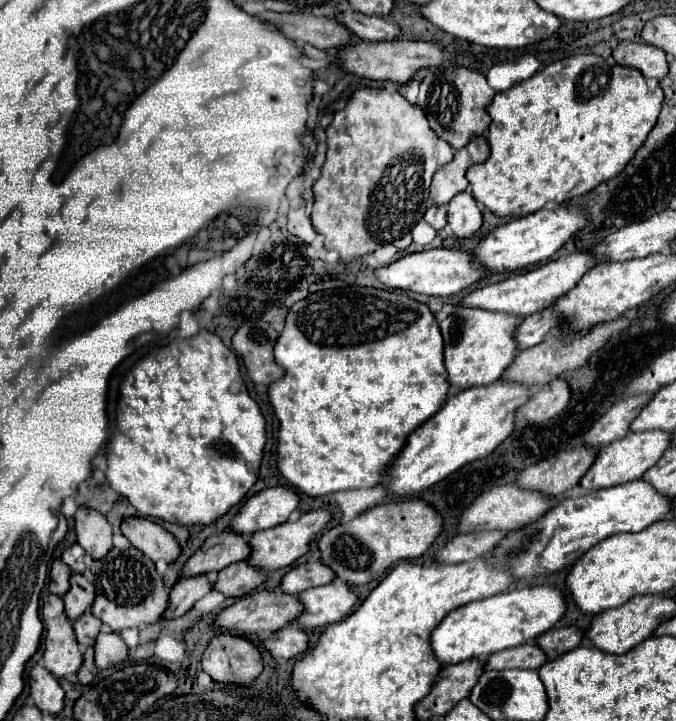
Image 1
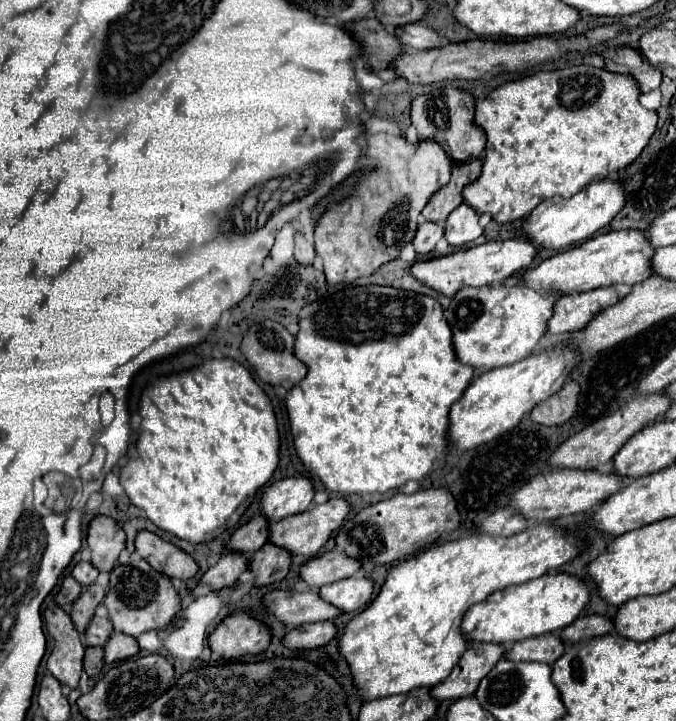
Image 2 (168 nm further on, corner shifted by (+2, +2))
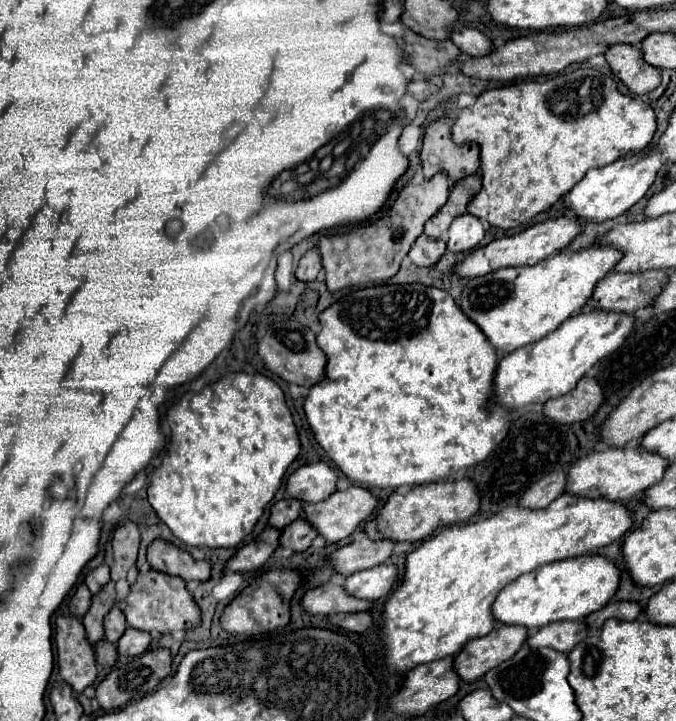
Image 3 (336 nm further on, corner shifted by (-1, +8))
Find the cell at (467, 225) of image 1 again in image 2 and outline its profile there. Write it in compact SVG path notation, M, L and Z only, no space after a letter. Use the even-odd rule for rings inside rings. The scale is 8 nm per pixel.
M467 203L459 205L459 209L455 209L451 217L445 221L445 239L453 247L475 241L481 233L483 229L479 227L479 215Z

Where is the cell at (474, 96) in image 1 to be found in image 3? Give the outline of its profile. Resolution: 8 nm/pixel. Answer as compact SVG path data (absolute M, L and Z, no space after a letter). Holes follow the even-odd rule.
M442 115L434 119L424 133L420 159L424 177L430 179L438 171L446 171L454 181L462 175L470 175L480 167L480 149L476 143L454 143L452 141L452 117Z

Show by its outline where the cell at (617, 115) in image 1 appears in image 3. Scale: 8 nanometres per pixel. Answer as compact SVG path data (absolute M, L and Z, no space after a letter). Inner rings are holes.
M576 69L546 81L520 81L488 89L478 95L474 105L458 113L452 127L452 139L456 143L472 141L480 145L482 191L472 197L468 211L478 219L486 219L494 227L518 227L556 203L586 175L588 169L610 165L628 153L646 149L654 131L656 115L652 107L638 97L620 93L616 81L596 69Z

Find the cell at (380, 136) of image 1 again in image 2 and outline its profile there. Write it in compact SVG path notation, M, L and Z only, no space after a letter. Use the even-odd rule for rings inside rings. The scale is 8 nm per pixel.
M387 133L367 135L367 157L379 159L377 169L359 181L355 193L349 199L331 205L315 227L315 251L323 259L329 285L351 283L359 277L369 277L381 265L397 259L401 249L413 241L423 207L443 185L447 185L451 175L451 161L443 153L443 149L435 145L435 141L409 145L403 137L393 137Z

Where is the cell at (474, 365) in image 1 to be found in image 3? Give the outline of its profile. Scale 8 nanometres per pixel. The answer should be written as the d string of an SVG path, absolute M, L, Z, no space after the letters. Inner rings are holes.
M590 247L578 253L558 253L530 267L498 269L494 273L468 279L458 307L480 327L496 353L508 355L528 343L536 343L552 333L574 311L580 311L594 285L608 275L620 253L612 247Z

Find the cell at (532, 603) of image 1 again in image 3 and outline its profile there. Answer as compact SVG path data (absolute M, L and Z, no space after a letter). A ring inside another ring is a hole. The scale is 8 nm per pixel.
M600 555L546 563L506 585L492 605L492 617L496 623L522 625L526 629L540 629L552 621L582 621L608 603L608 599L616 593L618 583L620 571L612 561Z

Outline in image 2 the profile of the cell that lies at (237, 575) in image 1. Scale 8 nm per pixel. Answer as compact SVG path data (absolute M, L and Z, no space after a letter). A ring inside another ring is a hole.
M265 543L263 549L259 549L251 555L249 567L257 575L255 585L259 585L259 587L271 585L275 581L281 581L289 573L291 553L273 543Z

